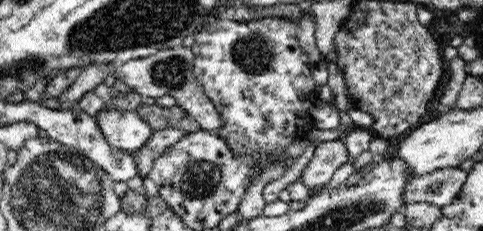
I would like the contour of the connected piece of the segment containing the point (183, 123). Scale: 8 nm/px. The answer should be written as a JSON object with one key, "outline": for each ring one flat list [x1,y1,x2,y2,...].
{"outline":[[140,105,135,109,137,115,152,126,153,130,166,128,186,130,187,134,201,129,194,118,178,106,160,107,160,105]]}

